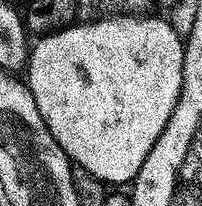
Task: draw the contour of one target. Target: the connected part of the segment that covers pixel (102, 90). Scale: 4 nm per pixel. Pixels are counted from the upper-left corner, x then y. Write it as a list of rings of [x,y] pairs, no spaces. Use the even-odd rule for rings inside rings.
[[[153,17],[78,21],[54,34],[40,35],[32,43],[27,59],[27,85],[51,136],[73,166],[87,168],[91,176],[106,184],[132,183],[139,168],[143,168],[143,160],[147,160],[147,152],[151,152],[163,128],[167,128],[167,120],[171,120],[171,112],[179,100],[185,43],[164,17]]]

